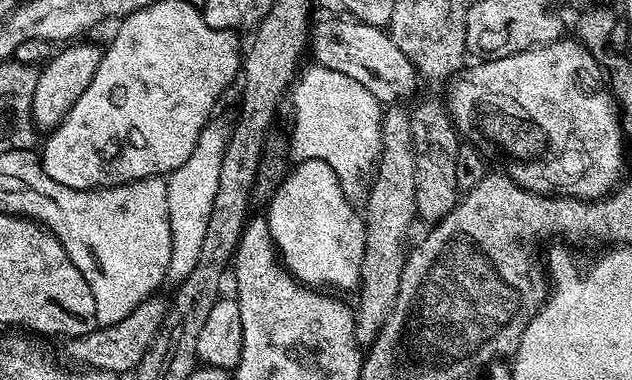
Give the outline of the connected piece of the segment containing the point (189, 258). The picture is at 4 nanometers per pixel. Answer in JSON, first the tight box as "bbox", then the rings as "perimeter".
{"bbox":[166,123,228,286],"perimeter":[[[208,123],[198,137],[197,146],[189,159],[172,173],[167,180],[169,192],[170,235],[173,236],[173,252],[166,281],[173,286],[182,283],[196,267],[202,241],[205,240],[206,225],[213,208],[213,199],[219,184],[221,160],[227,147],[228,135],[214,123]]]}

